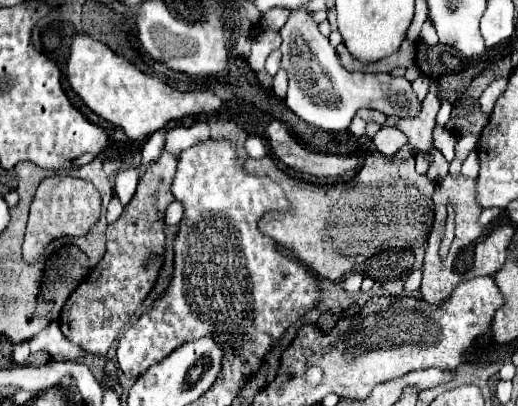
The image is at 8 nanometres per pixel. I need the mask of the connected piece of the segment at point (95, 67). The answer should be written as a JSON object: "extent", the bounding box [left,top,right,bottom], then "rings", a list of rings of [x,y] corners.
{"extent":[68,35,222,139],"rings":[[[76,35],[76,39],[72,39],[68,81],[96,115],[120,127],[130,139],[148,137],[148,133],[160,131],[168,121],[180,119],[184,115],[214,113],[222,105],[222,99],[212,91],[180,93],[170,85],[164,85],[160,79],[144,75],[128,61],[114,55],[104,43],[94,41],[88,35]]]}

